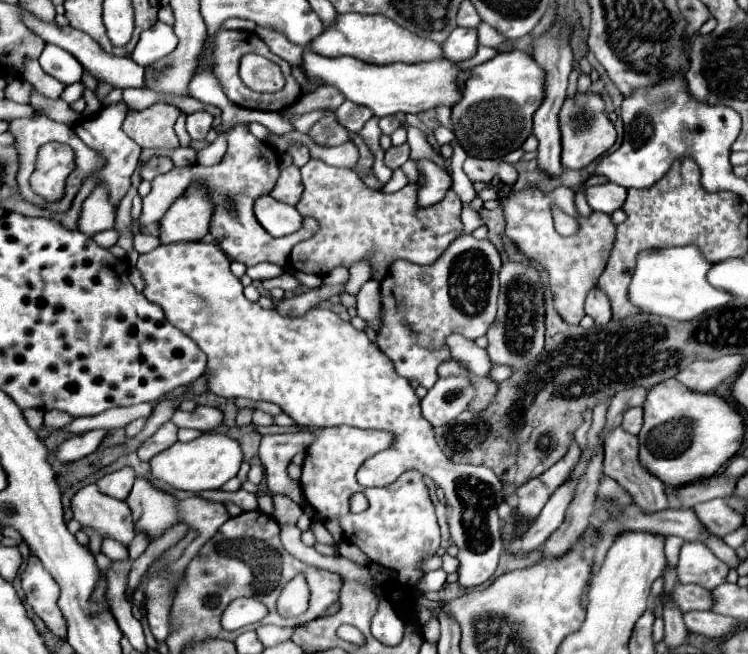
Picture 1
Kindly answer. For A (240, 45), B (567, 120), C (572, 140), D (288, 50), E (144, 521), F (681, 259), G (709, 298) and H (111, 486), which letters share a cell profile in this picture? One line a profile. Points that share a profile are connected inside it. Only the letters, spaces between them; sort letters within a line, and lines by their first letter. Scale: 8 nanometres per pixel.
A
B C
D
E
F G
H

